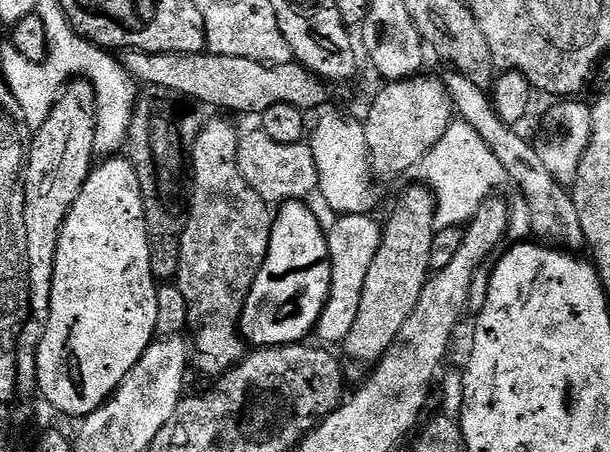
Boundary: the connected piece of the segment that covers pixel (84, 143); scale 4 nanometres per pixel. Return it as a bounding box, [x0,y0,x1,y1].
[17,78,97,392]

